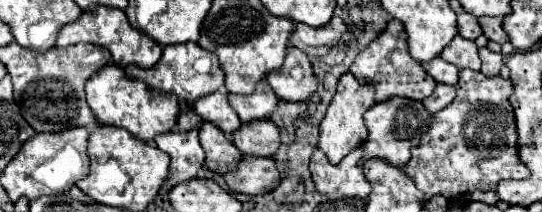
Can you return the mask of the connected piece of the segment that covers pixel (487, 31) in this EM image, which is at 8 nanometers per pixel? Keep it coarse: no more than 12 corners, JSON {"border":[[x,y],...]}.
{"border":[[479,17],[483,35],[497,43],[509,41],[503,17]]}

